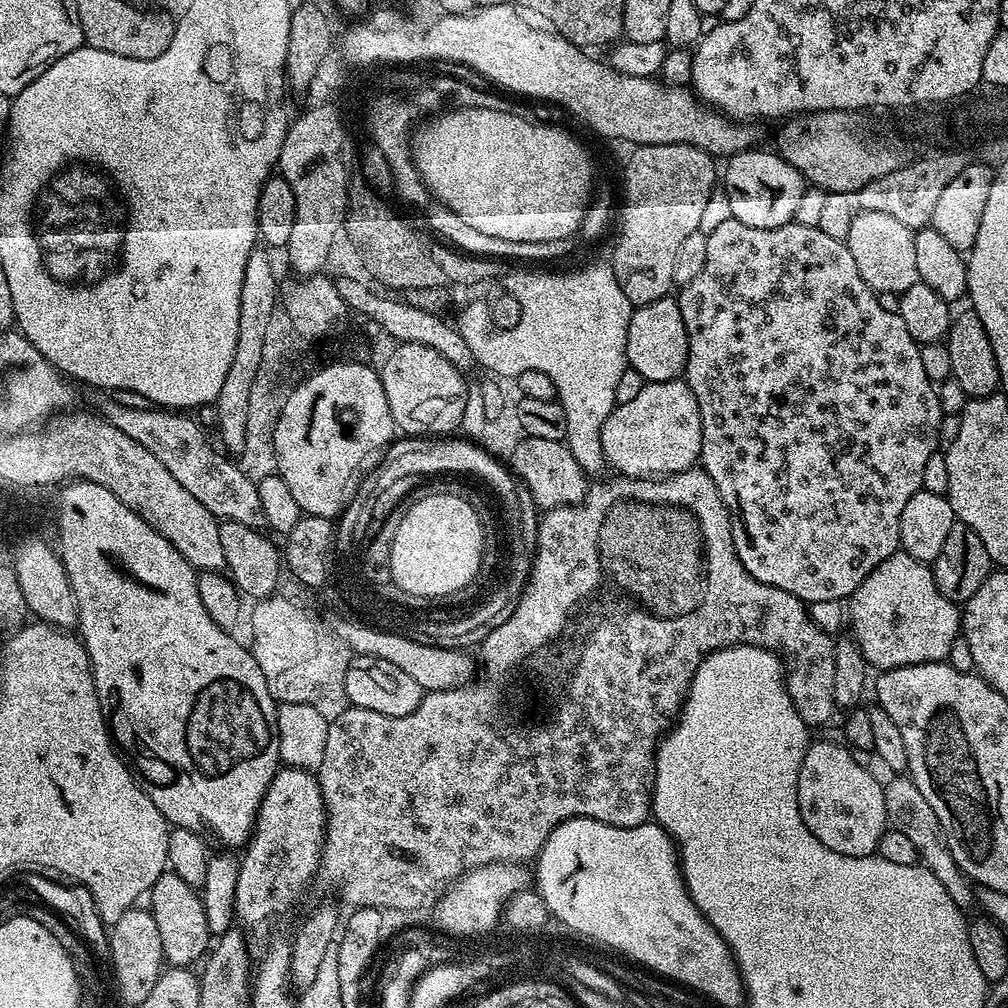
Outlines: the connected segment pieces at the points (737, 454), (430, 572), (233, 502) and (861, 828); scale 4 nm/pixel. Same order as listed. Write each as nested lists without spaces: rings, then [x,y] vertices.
[[[737,220],[719,224],[706,242],[706,266],[694,282],[679,289],[682,322],[688,339],[688,365],[684,376],[698,402],[702,418],[702,446],[699,463],[718,486],[722,502],[730,514],[734,550],[746,570],[758,582],[786,590],[794,598],[811,606],[818,602],[847,601],[864,579],[890,554],[900,548],[902,509],[914,494],[924,487],[922,474],[926,461],[938,451],[940,440],[940,393],[922,366],[921,345],[910,338],[900,314],[882,310],[879,295],[868,285],[854,263],[847,243],[829,238],[820,228],[798,223],[780,228],[755,228]]]
[[[433,491],[424,499],[424,504],[412,508],[408,512],[408,520],[402,522],[400,536],[394,537],[394,551],[392,551],[392,568],[396,580],[409,588],[411,592],[450,592],[452,588],[465,591],[480,575],[484,552],[483,522],[471,502],[463,495],[455,496],[452,492]]]
[[[111,395],[101,396],[104,397],[100,400],[99,415],[118,426],[122,434],[134,438],[138,446],[146,446],[146,450],[150,450],[154,458],[158,458],[158,462],[162,462],[162,466],[166,466],[166,470],[170,470],[170,474],[178,478],[180,485],[194,494],[194,498],[198,498],[198,502],[202,502],[206,510],[210,510],[212,516],[221,521],[242,522],[251,528],[260,528],[264,524],[262,502],[258,502],[257,481],[246,478],[239,463],[225,455],[219,447],[212,448],[211,442],[204,437],[203,430],[188,417],[191,415],[181,414],[176,410],[157,410],[152,406],[131,408],[128,404],[111,400],[108,397]]]
[[[816,739],[809,743],[806,758],[802,758],[802,766],[798,770],[798,810],[802,814],[802,822],[810,834],[822,842],[822,846],[847,856],[871,856],[879,849],[882,834],[890,827],[884,784],[876,781],[875,774],[855,760],[857,757],[851,747],[840,744],[832,740]]]

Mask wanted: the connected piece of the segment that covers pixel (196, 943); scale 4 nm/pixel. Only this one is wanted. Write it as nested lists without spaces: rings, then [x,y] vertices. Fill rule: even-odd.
[[[165,870],[158,878],[158,882],[154,882],[152,891],[147,893],[146,904],[152,913],[154,923],[158,926],[158,935],[162,937],[162,954],[169,965],[186,968],[195,965],[195,960],[200,962],[205,959],[210,948],[210,940],[208,944],[210,933],[206,922],[206,910],[202,910],[202,902],[197,889],[192,888],[186,882],[182,882],[182,878],[178,874]]]

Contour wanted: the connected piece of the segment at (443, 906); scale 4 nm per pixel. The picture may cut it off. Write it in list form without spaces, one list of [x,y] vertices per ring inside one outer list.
[[[487,864],[452,881],[441,891],[434,905],[439,931],[457,938],[476,936],[479,932],[491,933],[501,922],[509,900],[529,887],[530,872],[524,868],[527,867],[520,864]]]

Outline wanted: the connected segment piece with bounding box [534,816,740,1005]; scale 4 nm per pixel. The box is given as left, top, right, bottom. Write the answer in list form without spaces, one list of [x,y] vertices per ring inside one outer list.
[[[585,816],[570,818],[559,824],[550,834],[550,838],[546,838],[540,855],[534,861],[534,867],[536,867],[536,872],[534,868],[535,890],[544,899],[549,913],[556,916],[568,932],[577,932],[578,935],[589,936],[590,939],[597,940],[598,943],[605,944],[608,948],[617,948],[618,951],[625,952],[630,959],[645,964],[649,973],[663,976],[666,980],[674,980],[685,989],[693,988],[701,997],[706,998],[712,992],[708,1000],[713,1005],[720,1000],[724,1000],[724,1004],[736,1004],[736,1000],[740,1000],[740,980],[736,980],[736,968],[732,968],[735,960],[728,960],[728,944],[720,937],[718,930],[714,926],[710,926],[708,919],[696,909],[696,904],[688,893],[688,887],[684,885],[684,874],[680,870],[680,854],[676,843],[668,835],[668,831],[661,828],[659,824],[649,822],[633,828],[623,828],[622,826],[610,826],[606,822],[598,822],[594,818]]]

